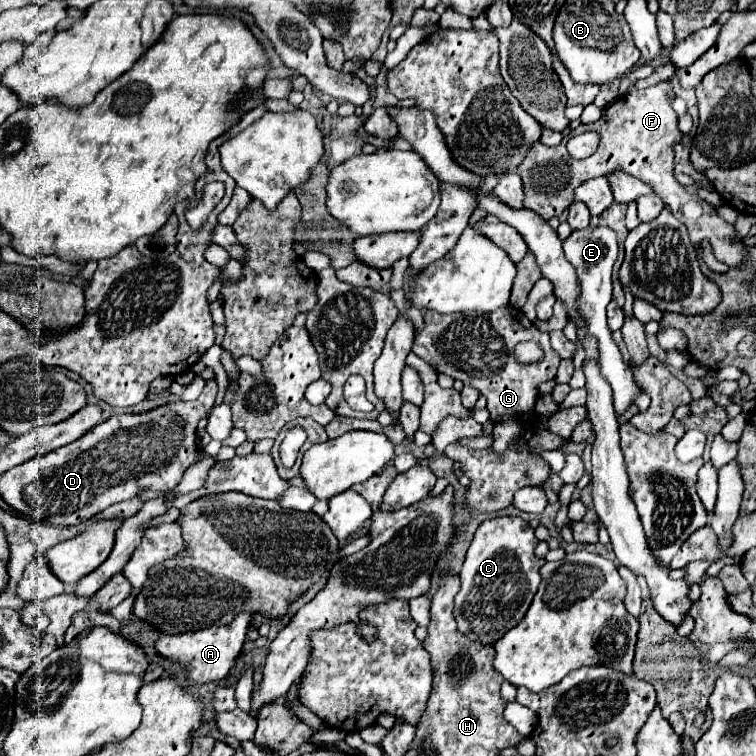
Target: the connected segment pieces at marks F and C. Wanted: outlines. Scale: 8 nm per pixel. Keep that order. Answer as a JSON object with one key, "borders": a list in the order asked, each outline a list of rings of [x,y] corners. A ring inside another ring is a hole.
{"borders":[[[[662,80],[660,84],[650,86],[646,90],[634,90],[634,92],[620,96],[614,104],[602,110],[602,116],[598,122],[580,124],[574,130],[574,134],[582,134],[590,130],[600,134],[598,150],[584,160],[576,160],[568,154],[566,150],[568,136],[554,148],[536,142],[536,146],[532,146],[532,150],[528,152],[528,158],[518,166],[518,172],[524,182],[524,192],[526,192],[524,208],[536,210],[544,220],[550,220],[552,216],[560,216],[572,204],[574,190],[582,182],[622,170],[626,174],[640,178],[648,186],[652,186],[652,190],[664,200],[666,208],[682,224],[686,224],[698,258],[702,258],[704,242],[708,242],[712,246],[712,254],[720,262],[726,262],[728,266],[738,266],[744,258],[744,244],[734,242],[736,232],[732,224],[722,220],[708,202],[704,200],[700,202],[698,196],[690,194],[686,186],[682,186],[674,178],[672,144],[680,140],[680,130],[678,130],[678,116],[672,110],[672,98],[674,98],[672,82]]],[[[518,516],[492,518],[478,526],[460,570],[460,592],[454,598],[458,632],[472,642],[496,644],[524,618],[540,584],[538,570],[546,562],[536,558],[536,546],[534,528]]]]}

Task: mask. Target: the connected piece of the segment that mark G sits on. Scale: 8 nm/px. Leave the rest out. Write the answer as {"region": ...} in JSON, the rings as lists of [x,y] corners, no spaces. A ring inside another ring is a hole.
{"region":[[[502,306],[500,310],[494,312],[462,312],[462,314],[440,314],[436,310],[426,310],[424,312],[424,330],[416,332],[412,352],[422,356],[428,364],[432,364],[440,374],[448,374],[454,380],[462,380],[466,386],[472,386],[480,390],[480,394],[488,400],[488,412],[490,420],[496,422],[522,422],[528,426],[538,424],[536,416],[536,400],[538,400],[538,386],[550,378],[556,378],[556,370],[560,366],[560,356],[558,352],[552,350],[550,346],[550,336],[546,332],[540,332],[524,314],[522,310],[516,310],[512,306]],[[520,342],[538,342],[540,348],[544,350],[544,358],[540,362],[532,364],[522,364],[516,360],[516,344]]]}

